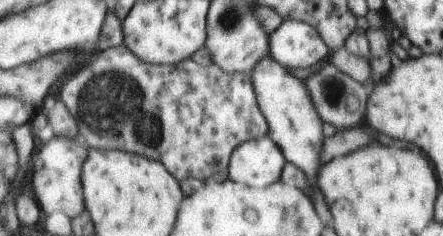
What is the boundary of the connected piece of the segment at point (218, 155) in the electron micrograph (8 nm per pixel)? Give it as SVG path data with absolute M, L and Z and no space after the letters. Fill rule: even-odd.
M122 45L106 48L87 61L87 65L73 73L71 78L63 85L60 99L66 103L72 113L79 139L90 148L110 148L110 150L114 148L122 152L138 154L138 156L148 156L150 160L160 160L160 164L164 164L164 168L168 168L168 172L172 172L172 176L176 176L176 180L184 180L184 178L206 180L206 178L210 178L218 172L226 172L228 158L231 158L231 152L239 144L267 134L267 121L263 113L259 111L258 95L255 92L249 73L234 72L234 74L226 74L214 64L201 65L191 59L184 59L171 65L144 64L144 61L140 60L131 49Z

